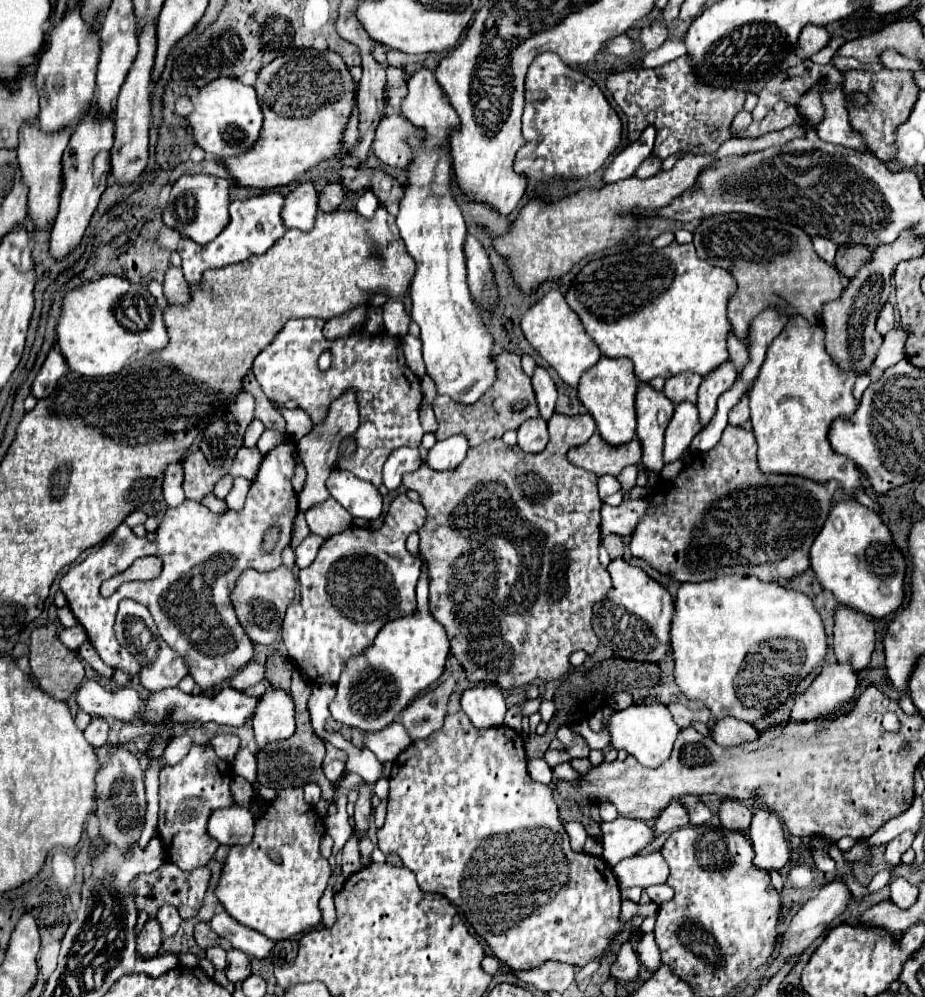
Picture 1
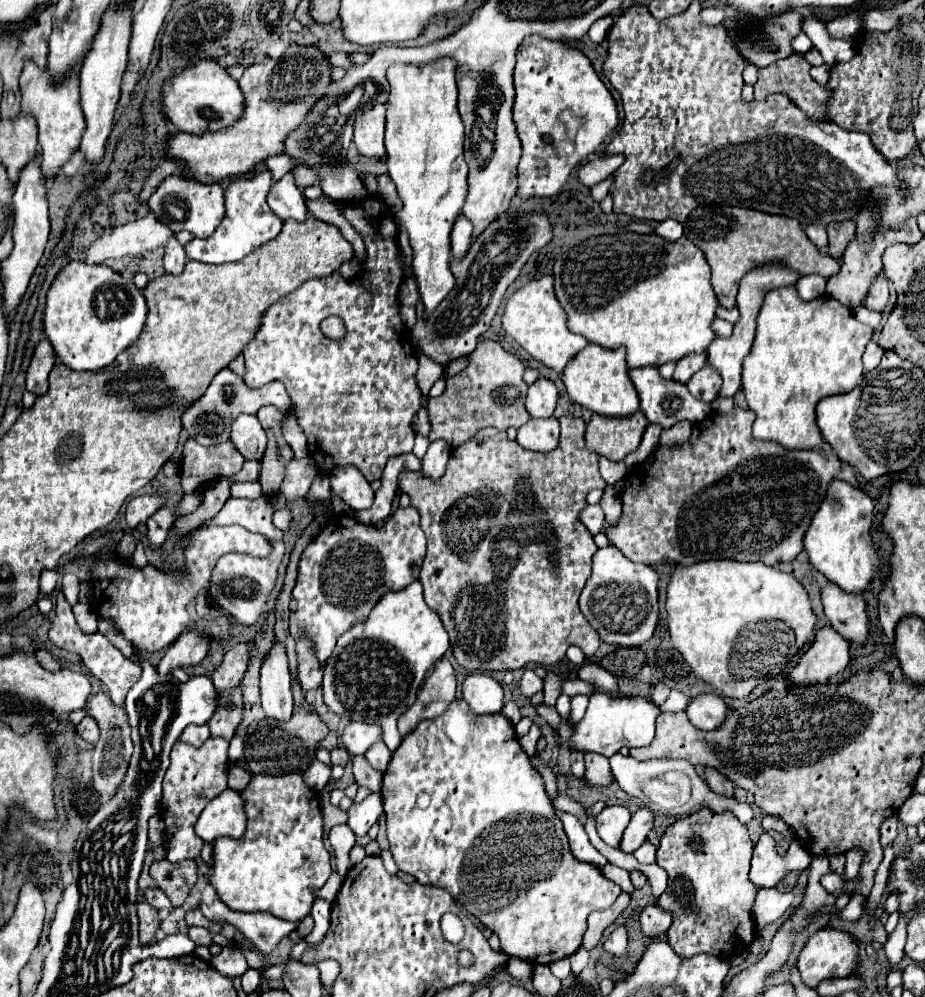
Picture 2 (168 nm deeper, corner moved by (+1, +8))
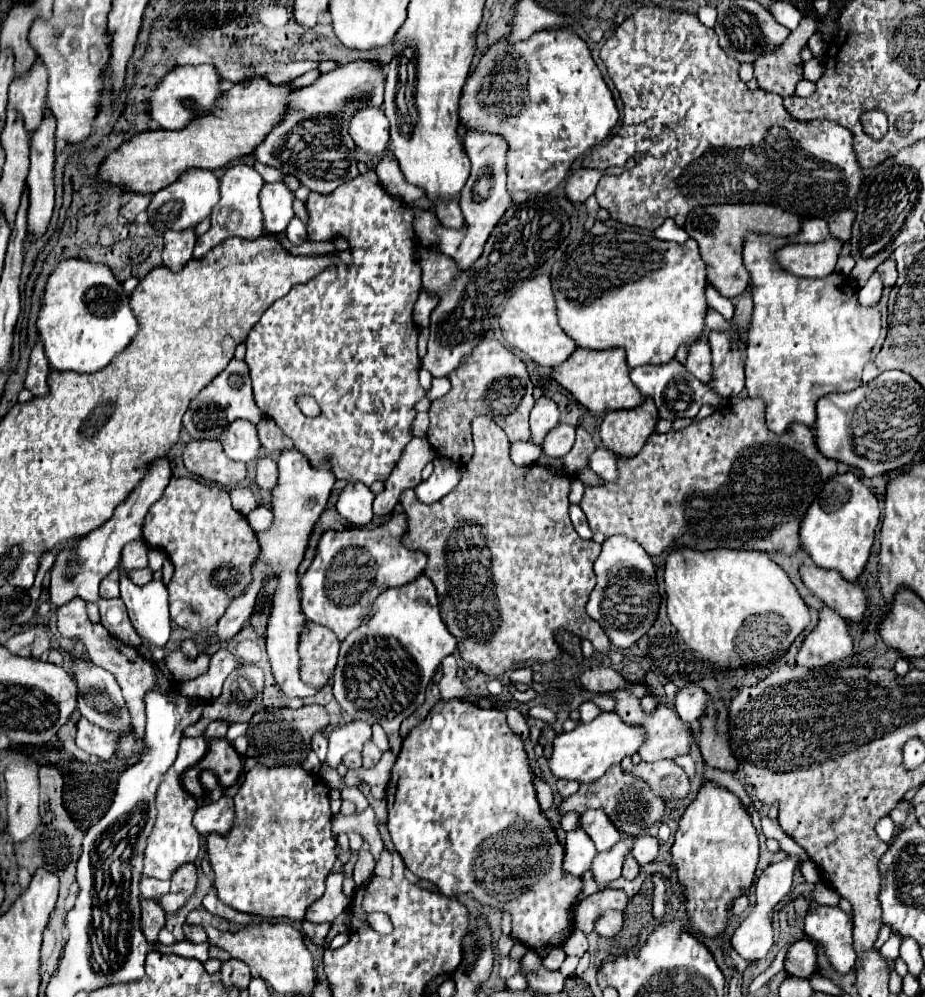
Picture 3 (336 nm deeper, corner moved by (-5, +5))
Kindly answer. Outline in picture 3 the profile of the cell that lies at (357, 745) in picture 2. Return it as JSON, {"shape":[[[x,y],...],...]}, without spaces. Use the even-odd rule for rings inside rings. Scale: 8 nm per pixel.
{"shape":[[[350,721],[346,725],[334,727],[330,731],[330,747],[328,747],[328,763],[338,767],[342,757],[350,749],[362,749],[362,745],[370,739],[372,731],[366,721]]]}

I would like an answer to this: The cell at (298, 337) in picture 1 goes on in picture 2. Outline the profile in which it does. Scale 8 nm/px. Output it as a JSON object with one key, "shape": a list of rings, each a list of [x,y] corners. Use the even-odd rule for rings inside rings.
{"shape":[[[368,196],[358,204],[344,204],[344,214],[348,220],[352,220],[352,226],[360,230],[370,254],[364,278],[348,282],[340,274],[332,274],[332,278],[306,282],[300,286],[300,290],[270,306],[262,318],[256,338],[242,352],[246,358],[244,382],[248,382],[252,388],[260,388],[272,380],[284,382],[292,398],[292,406],[296,408],[298,424],[306,432],[310,456],[318,464],[320,472],[330,472],[334,466],[352,464],[366,476],[368,482],[372,482],[380,480],[390,456],[412,452],[416,438],[414,414],[420,408],[422,394],[416,384],[416,352],[410,342],[410,332],[400,318],[400,304],[396,298],[402,284],[402,270],[398,262],[394,216],[378,200],[378,196]],[[328,316],[338,316],[344,320],[344,338],[332,340],[322,334],[320,322]]]}

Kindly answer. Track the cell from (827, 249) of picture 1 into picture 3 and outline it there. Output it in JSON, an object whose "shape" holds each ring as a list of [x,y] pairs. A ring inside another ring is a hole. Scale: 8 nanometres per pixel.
{"shape":[[[806,219],[794,237],[746,233],[744,267],[750,273],[754,313],[748,329],[748,397],[766,401],[768,429],[784,433],[792,423],[814,427],[816,401],[828,393],[860,387],[860,373],[880,335],[880,309],[862,307],[850,277],[832,273],[824,279],[796,277],[776,261],[776,251],[790,243],[818,243],[830,237],[824,219]]]}

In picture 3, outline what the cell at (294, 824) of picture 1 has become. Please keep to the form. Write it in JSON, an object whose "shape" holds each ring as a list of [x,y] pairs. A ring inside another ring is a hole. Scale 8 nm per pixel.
{"shape":[[[254,765],[244,779],[244,785],[234,797],[236,819],[230,833],[210,833],[208,859],[214,871],[214,887],[218,897],[248,915],[262,917],[286,917],[290,921],[302,921],[306,909],[324,893],[326,875],[332,871],[336,861],[336,839],[330,831],[332,811],[328,803],[328,785],[318,777],[306,773],[300,765],[266,767]]]}

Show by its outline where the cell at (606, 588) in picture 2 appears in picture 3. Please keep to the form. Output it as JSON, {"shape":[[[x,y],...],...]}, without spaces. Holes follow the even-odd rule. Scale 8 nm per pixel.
{"shape":[[[612,535],[602,543],[602,551],[598,555],[598,559],[594,561],[594,573],[596,573],[596,587],[590,593],[586,611],[588,615],[600,623],[600,627],[606,631],[608,639],[612,641],[612,645],[626,649],[630,645],[634,645],[654,623],[656,615],[658,615],[658,607],[660,607],[660,593],[658,593],[658,583],[656,583],[656,569],[654,563],[650,559],[650,555],[630,537],[624,535]]]}

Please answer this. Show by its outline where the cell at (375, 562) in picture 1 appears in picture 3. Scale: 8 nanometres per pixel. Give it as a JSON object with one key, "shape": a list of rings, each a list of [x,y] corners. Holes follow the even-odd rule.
{"shape":[[[392,513],[390,519],[374,531],[326,531],[318,541],[312,565],[300,581],[304,615],[314,623],[332,629],[336,637],[344,641],[356,627],[360,627],[364,617],[368,617],[374,599],[382,591],[400,587],[422,575],[426,567],[426,555],[420,551],[410,551],[402,545],[404,531],[404,513]]]}

